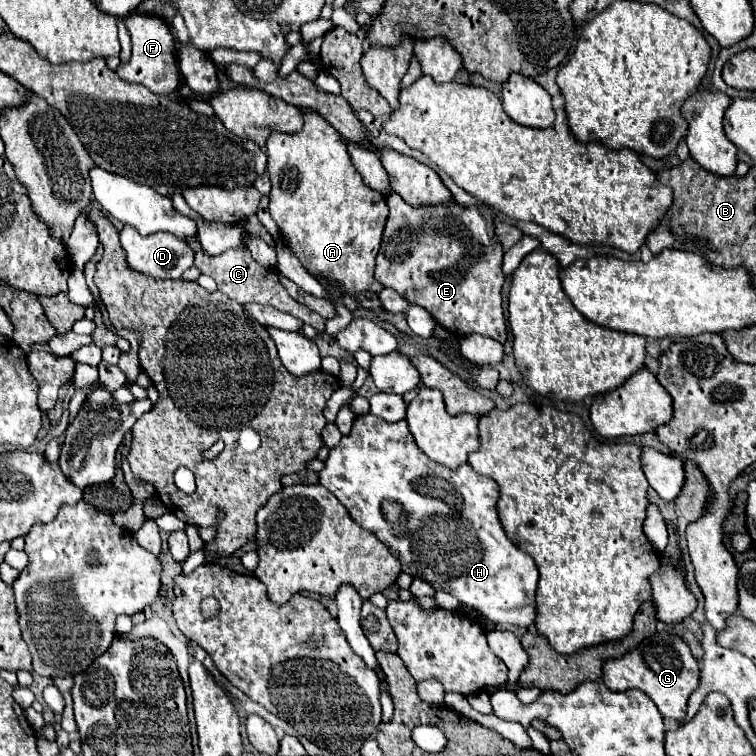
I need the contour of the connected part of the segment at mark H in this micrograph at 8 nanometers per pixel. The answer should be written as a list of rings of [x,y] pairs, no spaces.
[[[372,414],[356,416],[350,434],[342,436],[340,444],[332,448],[324,460],[318,480],[340,500],[356,524],[360,524],[364,530],[370,530],[384,546],[390,548],[394,556],[398,556],[404,572],[424,574],[426,582],[450,592],[464,606],[476,608],[496,624],[506,622],[526,628],[534,624],[538,568],[532,556],[520,552],[520,548],[516,548],[504,536],[504,528],[496,516],[498,484],[492,478],[476,474],[470,464],[450,470],[430,460],[416,446],[406,420],[390,424]]]

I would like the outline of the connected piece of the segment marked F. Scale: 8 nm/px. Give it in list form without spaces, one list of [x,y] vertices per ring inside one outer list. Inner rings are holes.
[[[128,14],[128,18],[124,18],[124,24],[132,38],[132,56],[126,64],[120,64],[116,68],[116,74],[126,82],[148,86],[154,94],[176,92],[182,80],[178,60],[176,60],[178,42],[174,42],[174,36],[168,24],[160,16],[154,16],[154,14]]]

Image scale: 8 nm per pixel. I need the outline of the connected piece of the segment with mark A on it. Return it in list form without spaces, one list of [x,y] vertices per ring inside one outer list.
[[[304,112],[304,128],[296,134],[280,134],[272,132],[266,142],[268,154],[268,174],[272,182],[270,190],[270,216],[278,224],[284,244],[290,252],[302,262],[302,266],[312,276],[324,276],[330,282],[336,282],[346,294],[374,292],[380,294],[382,284],[374,280],[374,260],[380,250],[384,220],[388,216],[386,200],[382,200],[380,192],[374,192],[364,184],[362,176],[348,160],[348,152],[344,152],[344,142],[340,134],[318,114]]]

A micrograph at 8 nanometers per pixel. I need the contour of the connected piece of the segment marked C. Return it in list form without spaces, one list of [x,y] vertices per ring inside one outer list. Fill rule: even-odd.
[[[232,248],[220,256],[208,256],[204,250],[198,250],[194,252],[194,266],[202,272],[202,274],[208,274],[216,280],[218,284],[218,290],[224,292],[226,296],[230,296],[232,300],[240,302],[240,304],[250,304],[250,302],[258,302],[258,304],[268,304],[268,306],[274,306],[274,308],[280,308],[300,320],[304,320],[304,324],[310,324],[314,326],[316,330],[320,330],[324,334],[324,318],[318,316],[316,312],[308,310],[304,304],[296,302],[288,292],[286,288],[282,286],[280,278],[278,278],[278,272],[272,270],[272,268],[264,268],[262,264],[258,264],[248,250],[244,248]]]

